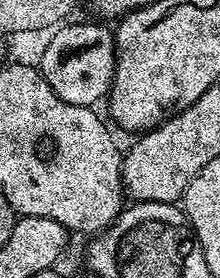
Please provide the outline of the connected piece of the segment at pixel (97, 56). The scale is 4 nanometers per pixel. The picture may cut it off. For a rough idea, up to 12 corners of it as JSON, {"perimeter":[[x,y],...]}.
{"perimeter":[[69,21],[40,54],[66,104],[95,107],[116,71],[116,39]]}

